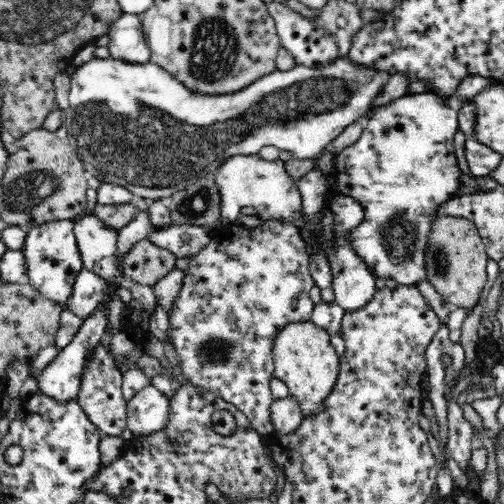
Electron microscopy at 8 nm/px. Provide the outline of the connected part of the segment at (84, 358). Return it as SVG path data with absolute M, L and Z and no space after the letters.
M101 307L96 313L92 314L90 318L83 322L80 331L77 336L59 351L58 356L44 368L38 374L38 388L39 392L48 396L53 400L58 400L59 402L72 402L76 400L78 395L78 390L80 390L80 384L82 384L82 372L86 368L86 362L88 362L88 356L92 354L92 350L96 346L105 340L104 332L109 327L107 312L104 307Z

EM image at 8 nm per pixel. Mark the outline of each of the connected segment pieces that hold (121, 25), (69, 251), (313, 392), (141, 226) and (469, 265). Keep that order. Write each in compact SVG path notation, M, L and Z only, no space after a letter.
M123 13L110 24L107 32L110 58L129 64L147 64L150 61L150 47L142 31L140 15Z
M54 220L36 225L27 233L22 250L32 287L40 292L44 299L52 300L62 308L67 306L72 297L74 283L80 272L85 270L74 234L74 225L74 220Z
M309 322L288 324L277 335L273 352L274 377L284 381L292 398L302 402L322 405L338 380L340 357L331 344L330 335Z
M148 210L138 211L138 214L126 226L119 228L118 240L116 242L117 266L122 272L123 256L139 240L146 239L154 226L151 224L150 213Z
M440 215L432 222L428 232L428 248L425 262L427 281L445 302L454 308L472 309L479 302L480 294L487 281L487 252L483 238L473 220L452 215Z

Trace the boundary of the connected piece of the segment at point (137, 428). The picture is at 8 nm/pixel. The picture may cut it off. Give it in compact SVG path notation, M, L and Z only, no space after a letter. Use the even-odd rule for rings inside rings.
M152 384L127 402L127 410L129 435L150 436L168 426L169 400Z

